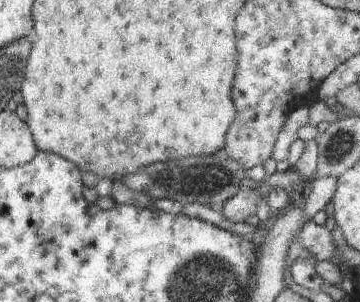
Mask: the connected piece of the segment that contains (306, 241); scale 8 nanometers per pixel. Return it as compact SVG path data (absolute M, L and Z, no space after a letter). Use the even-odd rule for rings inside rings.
M308 220L302 227L298 240L315 260L337 263L337 257L335 257L337 249L330 231L325 226Z

